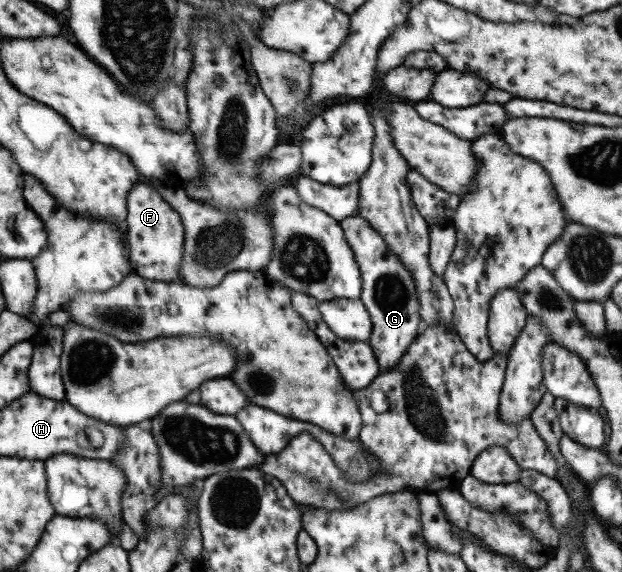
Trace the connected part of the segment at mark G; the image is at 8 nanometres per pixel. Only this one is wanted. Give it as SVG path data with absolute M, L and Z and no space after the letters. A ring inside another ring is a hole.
M353 215L339 221L339 225L358 265L361 279L359 301L365 307L372 323L371 336L367 343L373 351L378 370L387 371L405 354L409 344L422 329L413 277L390 251L383 238L369 227L366 219Z

